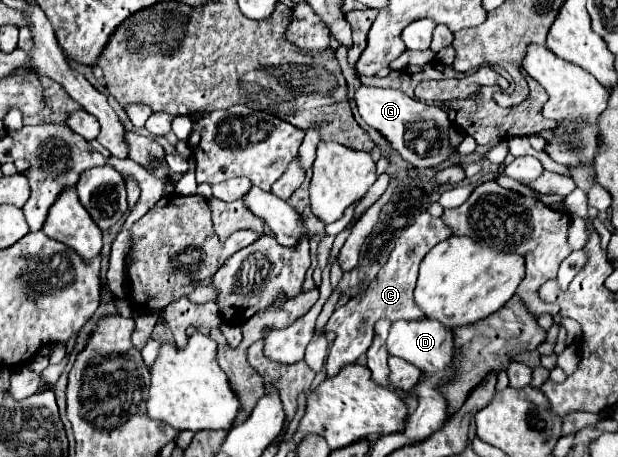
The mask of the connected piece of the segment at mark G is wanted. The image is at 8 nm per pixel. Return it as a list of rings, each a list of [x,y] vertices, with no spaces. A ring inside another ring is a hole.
[[[361,85],[359,91],[355,93],[355,103],[363,121],[375,131],[379,131],[381,137],[389,141],[391,149],[397,151],[415,169],[437,167],[455,153],[449,141],[451,119],[441,107],[411,99],[397,89],[379,89],[379,87],[365,87],[365,85]],[[409,123],[419,123],[419,127],[407,127]],[[405,131],[407,131],[407,137],[405,137]]]

